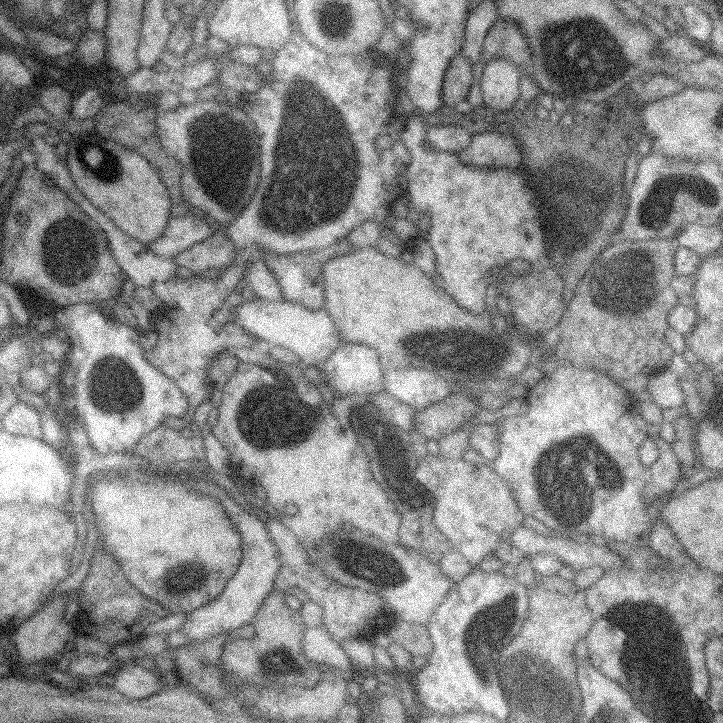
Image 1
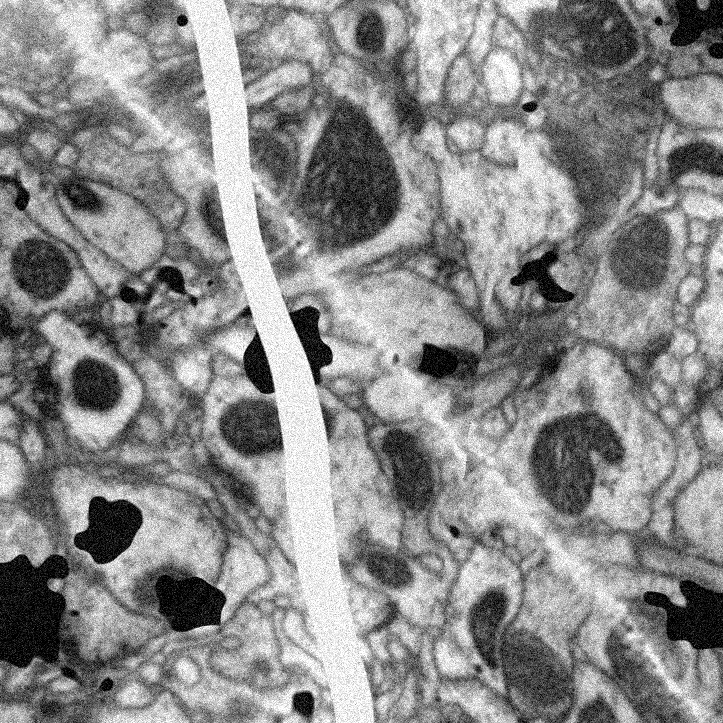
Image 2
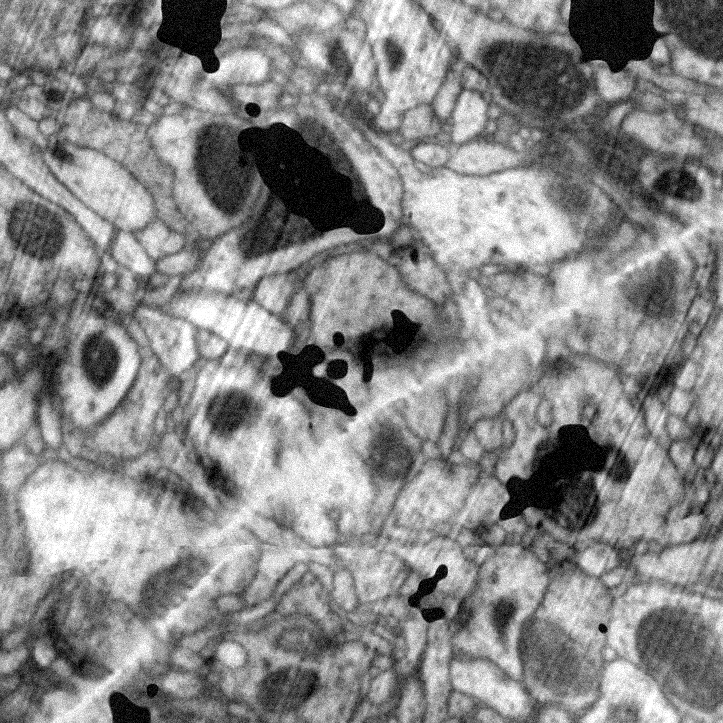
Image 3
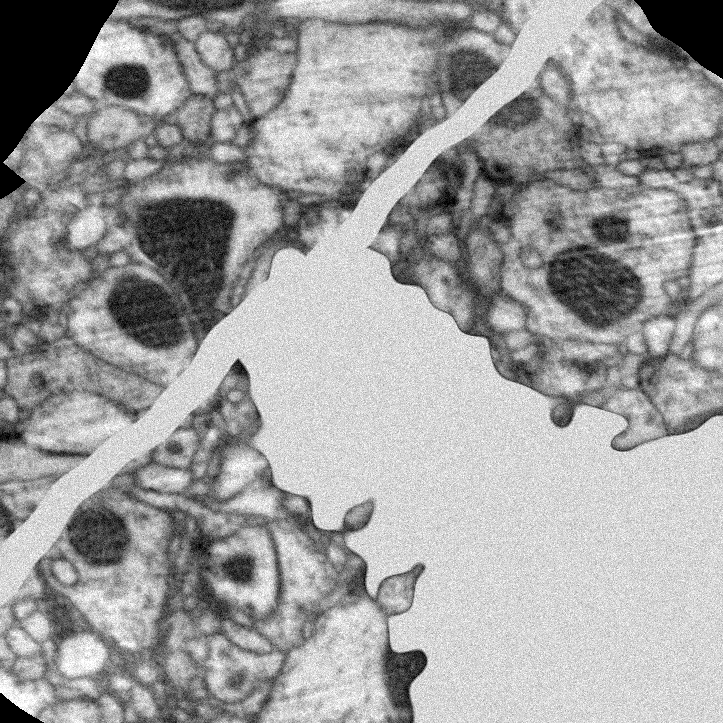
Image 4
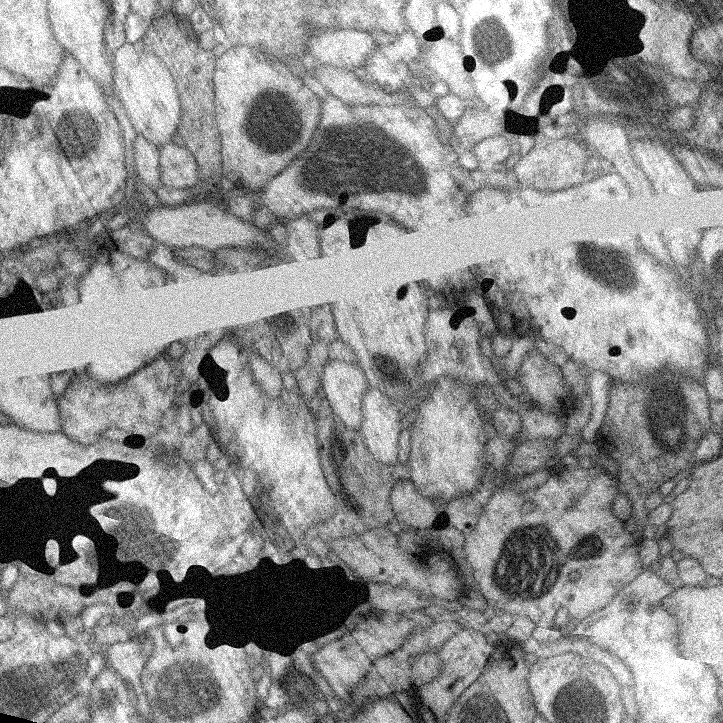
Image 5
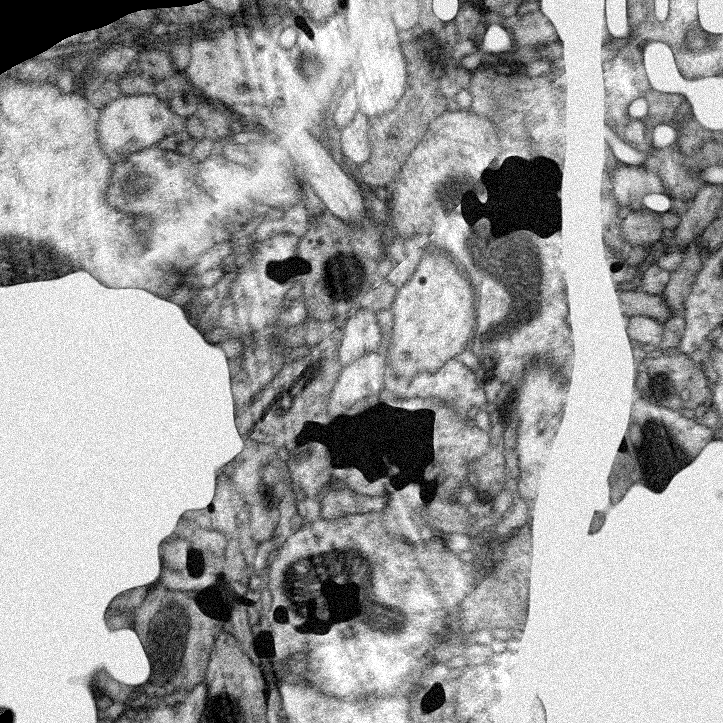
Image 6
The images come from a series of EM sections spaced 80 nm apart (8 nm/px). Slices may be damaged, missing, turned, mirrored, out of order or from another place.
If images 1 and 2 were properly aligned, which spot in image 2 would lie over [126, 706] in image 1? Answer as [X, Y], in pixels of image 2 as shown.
[115, 718]

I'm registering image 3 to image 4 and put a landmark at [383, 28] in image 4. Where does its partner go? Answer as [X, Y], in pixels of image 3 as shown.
[607, 194]

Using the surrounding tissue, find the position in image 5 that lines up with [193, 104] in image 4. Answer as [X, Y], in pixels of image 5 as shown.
[496, 114]

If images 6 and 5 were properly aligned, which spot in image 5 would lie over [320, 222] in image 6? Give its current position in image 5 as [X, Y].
[209, 261]

